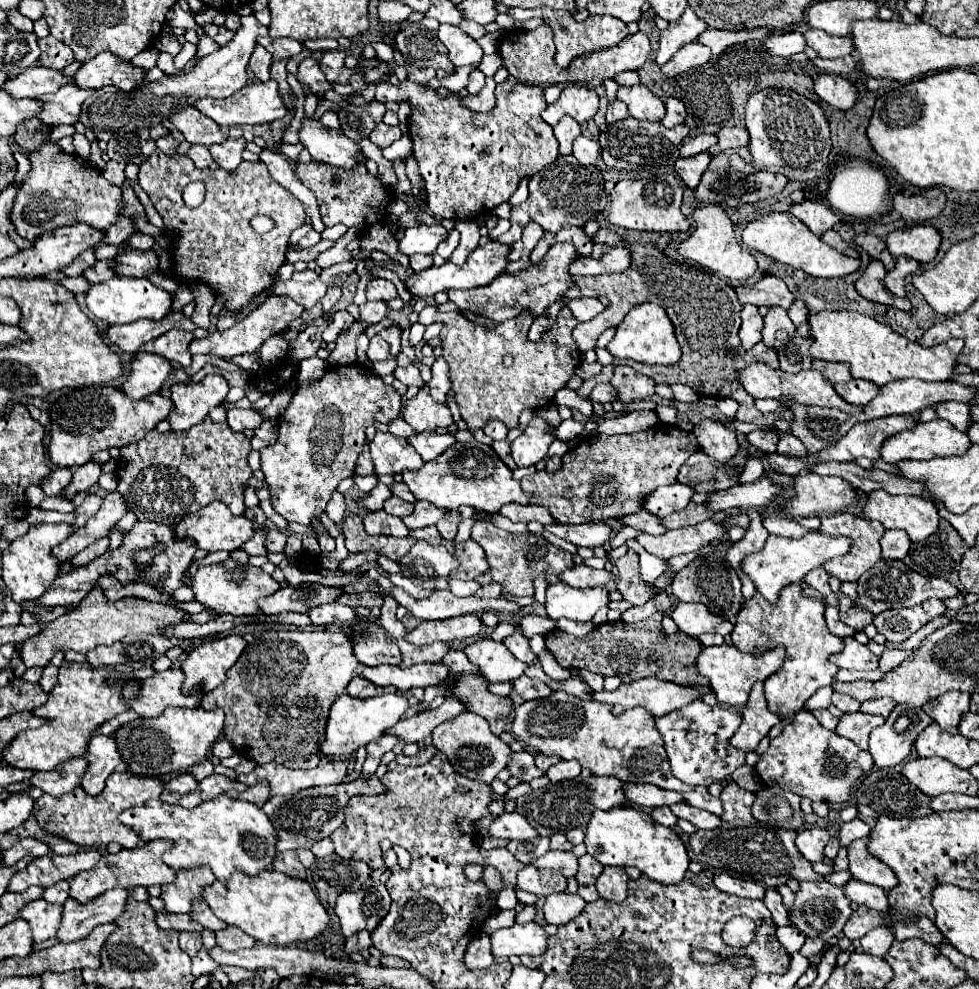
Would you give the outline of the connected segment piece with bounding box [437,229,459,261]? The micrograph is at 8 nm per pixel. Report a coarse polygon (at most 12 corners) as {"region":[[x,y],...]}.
{"region":[[451,229],[437,253],[447,261],[459,243],[459,231]]}

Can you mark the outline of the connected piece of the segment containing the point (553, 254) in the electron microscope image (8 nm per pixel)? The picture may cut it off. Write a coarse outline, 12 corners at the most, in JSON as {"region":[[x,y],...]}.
{"region":[[571,243],[493,283],[449,291],[459,309],[507,321],[543,315],[567,291]]}

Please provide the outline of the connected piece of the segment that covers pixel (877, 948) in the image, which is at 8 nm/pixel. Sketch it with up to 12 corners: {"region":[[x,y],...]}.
{"region":[[887,927],[869,931],[861,939],[863,953],[885,957],[893,933]]}

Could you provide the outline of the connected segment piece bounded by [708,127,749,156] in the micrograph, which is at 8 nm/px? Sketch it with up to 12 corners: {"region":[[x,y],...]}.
{"region":[[745,127],[719,129],[718,143],[708,150],[712,156],[729,147],[749,143]]}

